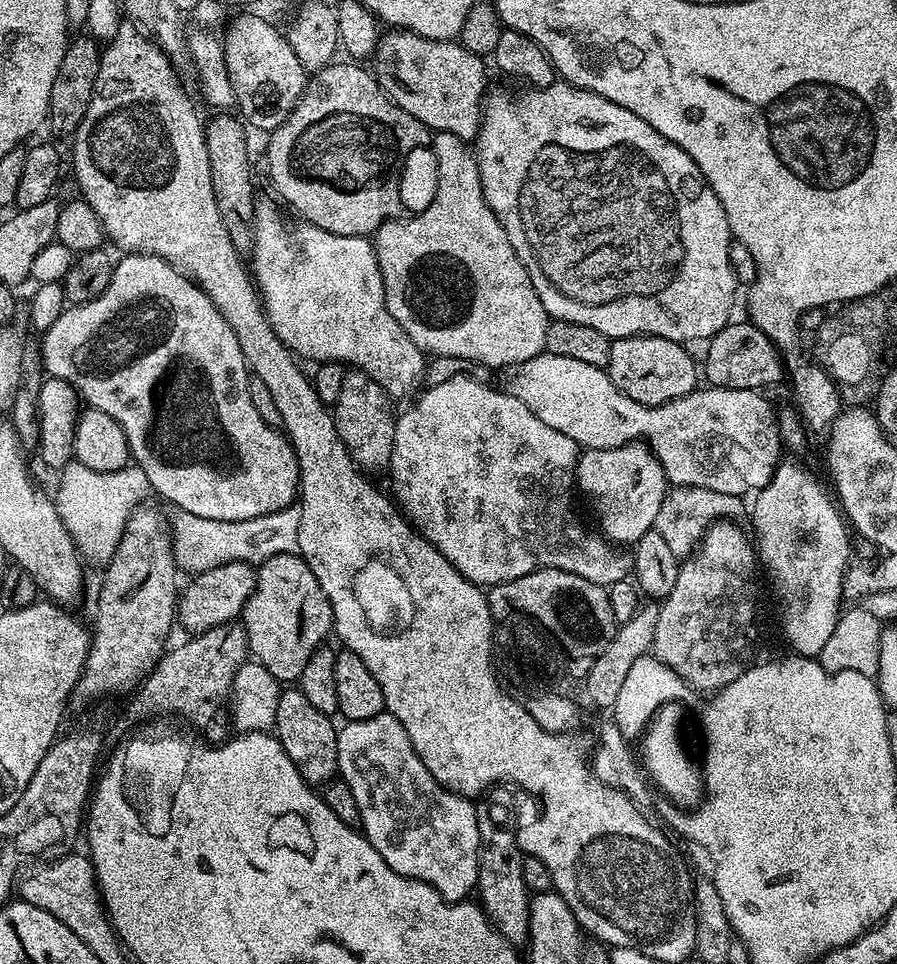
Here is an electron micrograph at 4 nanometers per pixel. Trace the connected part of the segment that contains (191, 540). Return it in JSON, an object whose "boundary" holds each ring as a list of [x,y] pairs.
{"boundary":[[[296,506],[258,518],[246,518],[242,522],[218,522],[214,518],[198,518],[198,514],[182,511],[177,511],[174,519],[178,528],[172,528],[172,534],[178,534],[182,550],[182,556],[176,562],[182,562],[182,570],[188,574],[214,570],[214,566],[239,560],[259,566],[274,558],[274,554],[290,554],[298,549],[300,509]]]}

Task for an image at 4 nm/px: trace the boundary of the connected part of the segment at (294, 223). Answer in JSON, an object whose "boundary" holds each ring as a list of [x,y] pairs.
{"boundary":[[[257,199],[256,207],[253,210],[254,221],[252,223],[252,230],[254,235],[250,249],[250,255],[252,255],[252,260],[250,259],[250,271],[260,293],[260,299],[264,301],[264,313],[268,316],[268,321],[274,330],[274,334],[278,334],[278,338],[281,342],[297,357],[303,358],[303,356],[305,356],[308,360],[316,360],[315,362],[335,362],[337,364],[351,366],[353,369],[370,374],[370,378],[374,378],[374,382],[378,382],[378,386],[382,386],[382,390],[386,390],[386,394],[392,397],[393,401],[400,402],[403,396],[410,395],[412,391],[415,393],[417,389],[425,383],[423,380],[426,354],[410,338],[410,334],[406,334],[406,330],[402,330],[402,326],[398,326],[394,314],[390,314],[390,310],[386,306],[384,283],[382,282],[382,274],[378,266],[378,258],[376,257],[373,241],[366,236],[330,234],[326,230],[314,226],[310,221],[303,218],[293,218],[291,215],[288,215],[289,217],[283,216],[283,214],[280,213],[281,205],[277,203],[275,199],[272,200]]]}

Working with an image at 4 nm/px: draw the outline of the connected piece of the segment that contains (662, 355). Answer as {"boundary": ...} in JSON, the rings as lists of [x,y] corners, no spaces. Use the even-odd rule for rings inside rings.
{"boundary":[[[631,336],[613,340],[606,371],[622,394],[651,408],[690,395],[698,384],[698,364],[692,353],[681,341],[661,336]]]}

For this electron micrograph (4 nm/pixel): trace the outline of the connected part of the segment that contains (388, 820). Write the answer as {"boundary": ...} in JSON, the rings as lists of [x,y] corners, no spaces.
{"boundary":[[[385,710],[374,718],[350,720],[336,733],[338,738],[339,779],[350,786],[354,802],[360,807],[359,827],[364,837],[382,854],[386,866],[399,876],[421,880],[435,888],[443,900],[464,902],[473,895],[478,878],[478,854],[480,853],[480,827],[476,817],[476,804],[467,796],[449,792],[426,770],[422,758],[414,750],[402,722]]]}

